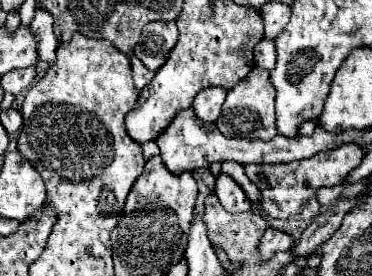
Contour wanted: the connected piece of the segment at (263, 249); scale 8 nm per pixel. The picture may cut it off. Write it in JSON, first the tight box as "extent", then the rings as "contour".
{"extent":[257,228,295,260],"contour":[[[267,228],[257,250],[261,254],[261,260],[269,260],[275,252],[279,250],[289,250],[291,246],[295,244],[295,240],[289,236],[289,234],[283,234],[279,230],[273,230],[273,228]]]}

